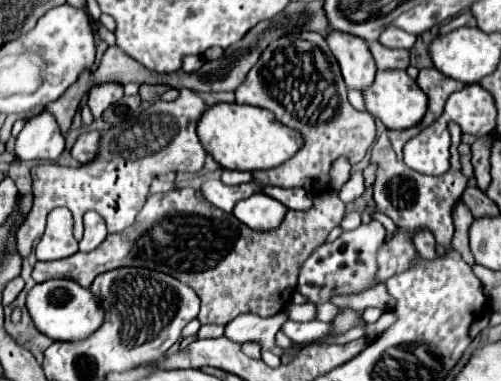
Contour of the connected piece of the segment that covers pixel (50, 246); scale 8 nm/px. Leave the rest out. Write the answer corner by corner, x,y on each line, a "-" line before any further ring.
56,208
50,212
46,232
34,252
38,260
68,258
78,252
78,242
72,236
72,214
66,208

